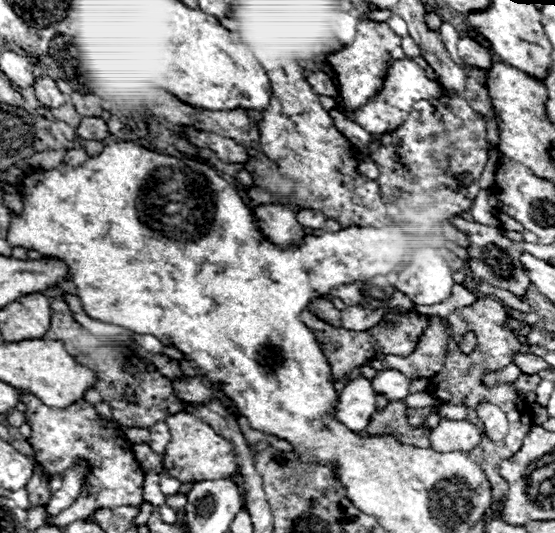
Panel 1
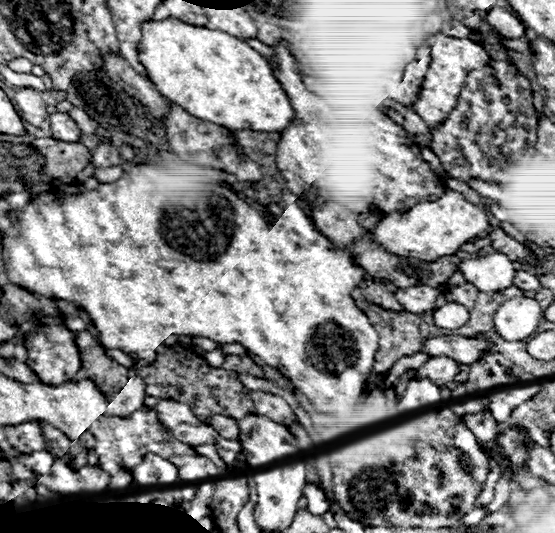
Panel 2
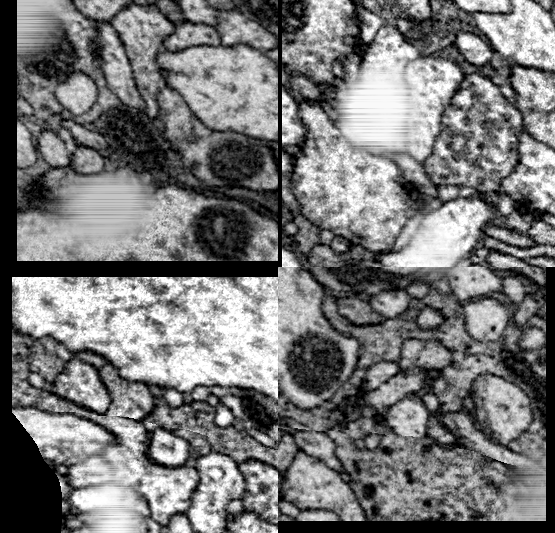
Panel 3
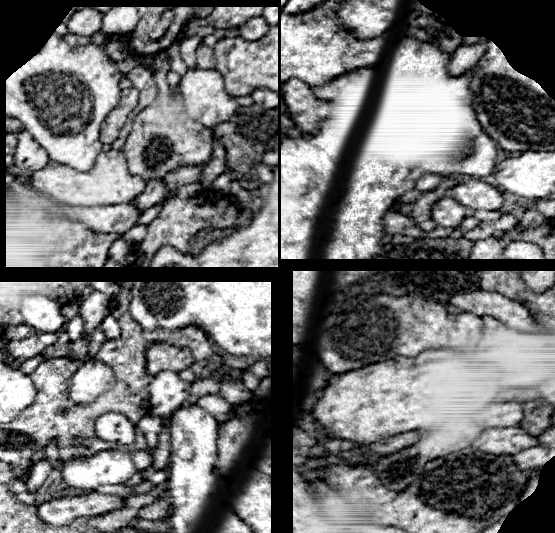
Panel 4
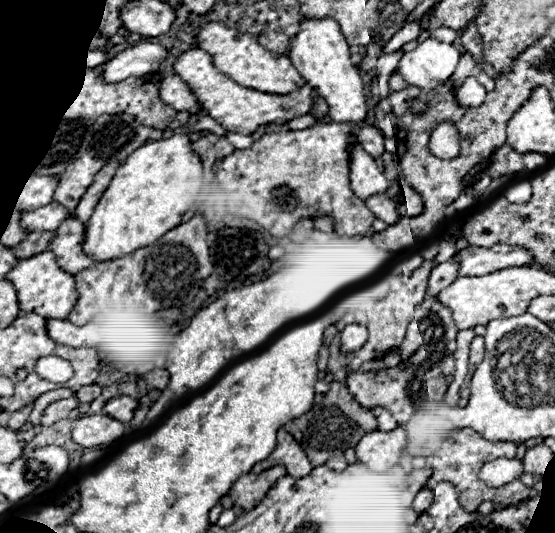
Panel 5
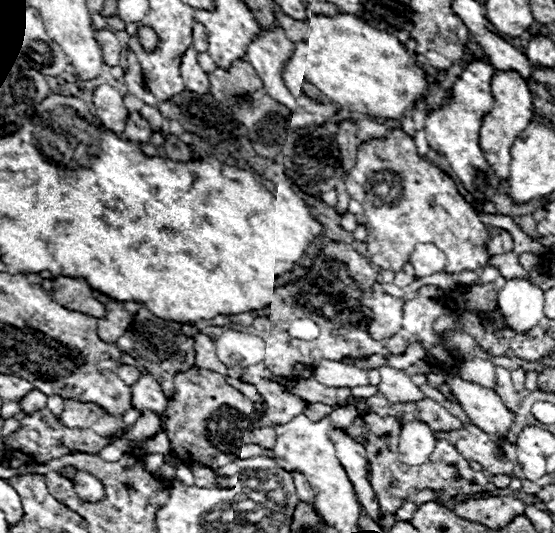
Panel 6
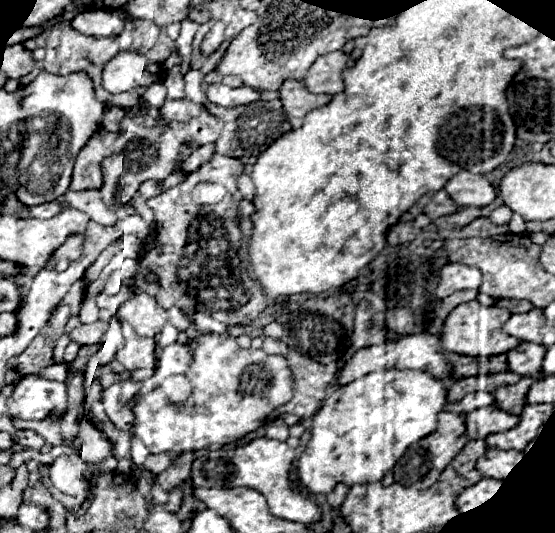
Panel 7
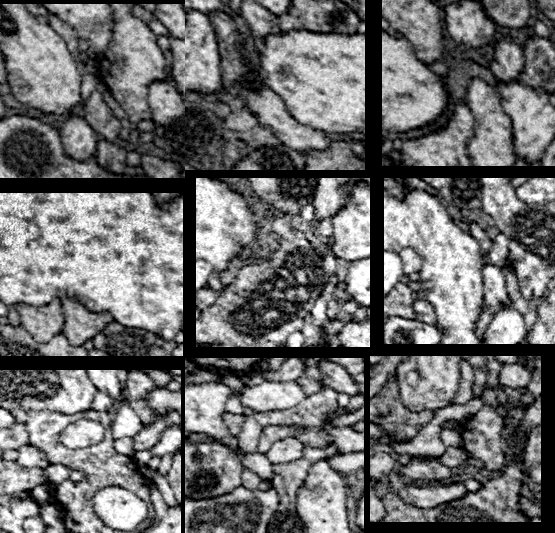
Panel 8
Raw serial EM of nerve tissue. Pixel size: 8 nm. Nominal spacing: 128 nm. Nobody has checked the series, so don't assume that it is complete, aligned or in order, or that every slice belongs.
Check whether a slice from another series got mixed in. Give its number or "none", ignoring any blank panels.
none

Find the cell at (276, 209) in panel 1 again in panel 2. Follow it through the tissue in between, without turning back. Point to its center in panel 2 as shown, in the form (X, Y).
(340, 226)

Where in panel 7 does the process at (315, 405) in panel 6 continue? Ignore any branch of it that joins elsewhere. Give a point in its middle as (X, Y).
(70, 249)

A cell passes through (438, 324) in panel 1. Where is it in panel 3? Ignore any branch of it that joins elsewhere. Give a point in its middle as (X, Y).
(426, 354)

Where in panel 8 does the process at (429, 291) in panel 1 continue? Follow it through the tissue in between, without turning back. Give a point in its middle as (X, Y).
(506, 332)

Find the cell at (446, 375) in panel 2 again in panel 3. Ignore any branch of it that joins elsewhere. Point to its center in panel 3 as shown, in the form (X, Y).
(403, 383)

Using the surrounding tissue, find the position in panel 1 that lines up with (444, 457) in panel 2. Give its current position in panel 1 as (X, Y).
(378, 507)

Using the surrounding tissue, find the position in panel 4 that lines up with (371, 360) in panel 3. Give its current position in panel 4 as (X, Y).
(125, 338)

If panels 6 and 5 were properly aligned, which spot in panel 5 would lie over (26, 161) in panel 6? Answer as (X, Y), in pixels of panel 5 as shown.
(101, 481)

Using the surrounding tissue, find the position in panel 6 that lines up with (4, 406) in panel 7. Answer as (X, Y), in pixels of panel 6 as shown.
(488, 415)

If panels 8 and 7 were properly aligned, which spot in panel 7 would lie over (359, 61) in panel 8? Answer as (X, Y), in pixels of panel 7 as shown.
(366, 466)

